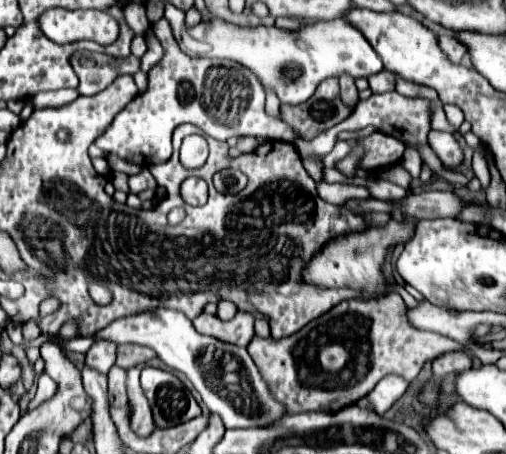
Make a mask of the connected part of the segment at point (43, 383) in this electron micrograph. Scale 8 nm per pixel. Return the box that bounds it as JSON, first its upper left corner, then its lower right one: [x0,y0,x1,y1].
[26,372,56,411]

